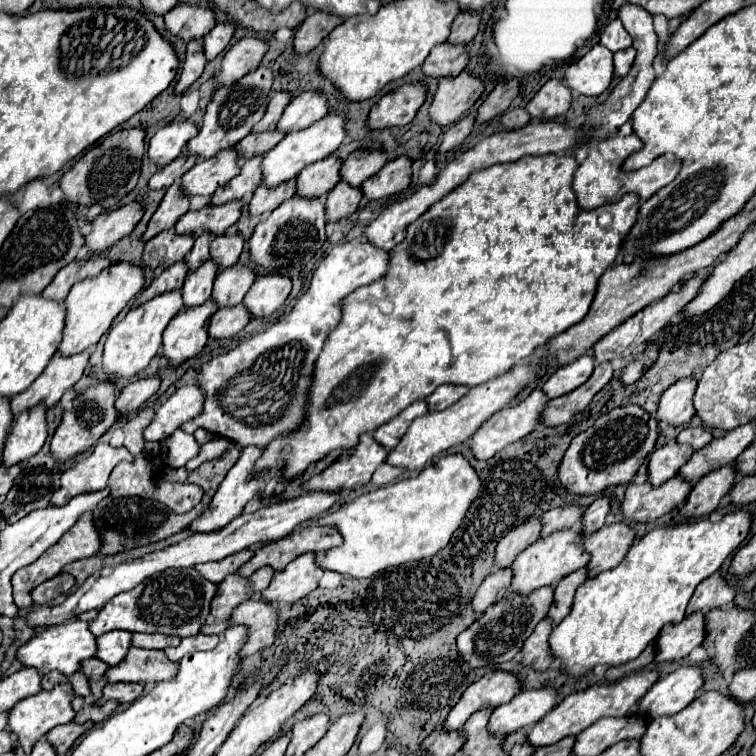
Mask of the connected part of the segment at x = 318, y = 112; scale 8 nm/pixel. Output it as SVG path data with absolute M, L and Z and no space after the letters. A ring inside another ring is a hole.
M306 90L300 96L296 96L284 110L278 128L282 132L294 132L312 126L314 122L322 120L328 114L328 100L322 92Z

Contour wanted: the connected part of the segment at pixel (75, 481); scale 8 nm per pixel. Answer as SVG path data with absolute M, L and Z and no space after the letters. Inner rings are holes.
M98 442L88 458L78 460L64 470L60 476L60 488L50 498L50 506L64 506L78 494L104 490L112 468L122 460L132 462L134 456L126 448L112 448L110 444Z

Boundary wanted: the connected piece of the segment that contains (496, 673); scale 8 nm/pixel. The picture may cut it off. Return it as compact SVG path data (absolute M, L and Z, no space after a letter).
M490 670L486 672L478 682L470 684L470 688L464 692L456 708L448 714L448 720L444 722L444 728L458 730L466 724L466 720L486 708L486 706L502 706L510 702L518 692L522 690L522 682L514 672L504 670Z

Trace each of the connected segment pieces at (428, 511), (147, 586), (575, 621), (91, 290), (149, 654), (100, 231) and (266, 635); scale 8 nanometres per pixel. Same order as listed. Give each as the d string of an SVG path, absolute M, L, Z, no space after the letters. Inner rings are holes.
M462 454L444 456L436 464L424 468L414 478L406 478L396 484L366 492L354 498L352 502L342 504L336 512L322 516L318 524L336 528L342 534L344 542L338 548L330 548L322 552L316 558L316 564L322 570L332 570L332 572L338 572L350 578L370 578L380 570L434 556L448 544L452 532L460 526L460 520L464 520L464 512L468 510L468 504L472 504L472 500L476 498L476 492L480 492L480 480L474 468L468 464L468 460Z
M168 568L158 572L128 592L116 594L108 604L98 612L94 620L88 622L88 630L94 636L100 636L110 630L128 630L128 632L160 632L168 636L194 636L198 634L204 618L210 612L210 600L216 592L216 584L208 584L194 568Z
M734 510L718 522L706 518L672 522L654 528L638 540L622 564L588 578L574 598L570 614L554 628L550 648L572 676L582 676L596 664L618 666L640 656L668 622L684 618L696 586L720 570L722 562L748 536L752 514Z
M124 262L110 264L98 276L84 278L78 284L74 284L70 294L66 296L68 314L66 314L64 338L60 342L58 352L62 356L72 356L94 348L102 338L102 334L110 328L112 320L124 310L128 300L142 290L142 286L144 286L144 268L136 264L124 264Z
M128 648L124 660L116 666L110 666L104 674L106 682L162 682L172 680L176 676L178 662L170 662L164 652L160 650L146 650L146 648Z
M130 202L114 212L100 214L92 222L92 234L86 236L86 244L96 254L106 252L114 242L128 236L142 216L144 208L138 202Z
M250 598L232 610L230 624L240 624L240 626L248 628L248 640L240 650L240 656L244 658L244 656L250 656L250 654L254 654L254 652L258 652L258 650L262 650L274 642L274 632L278 628L278 614L272 608L272 604L264 604L264 600L252 600Z

